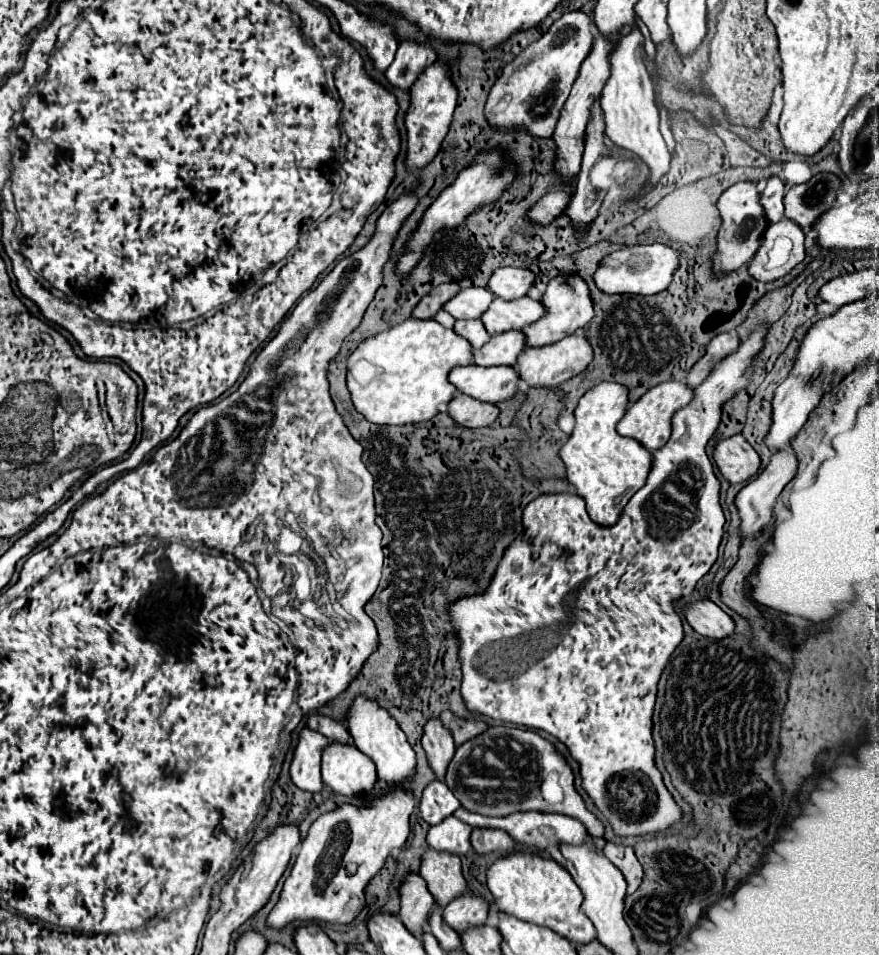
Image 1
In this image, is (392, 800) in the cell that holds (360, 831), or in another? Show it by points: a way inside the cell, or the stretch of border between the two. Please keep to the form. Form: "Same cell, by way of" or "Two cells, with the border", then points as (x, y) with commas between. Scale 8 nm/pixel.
Same cell, by way of (372, 825), (382, 812)

